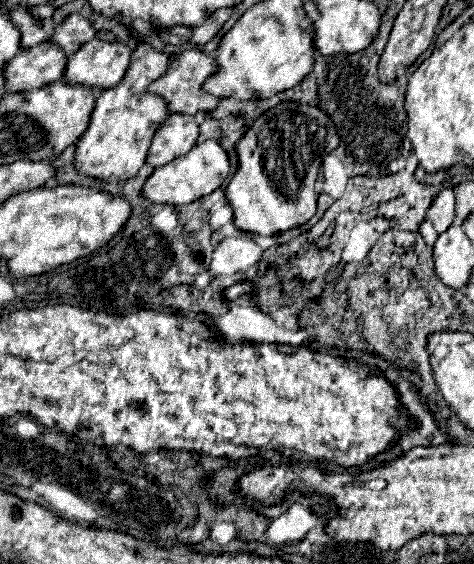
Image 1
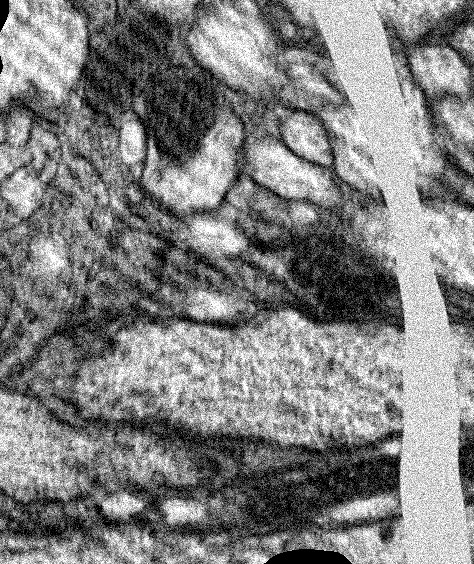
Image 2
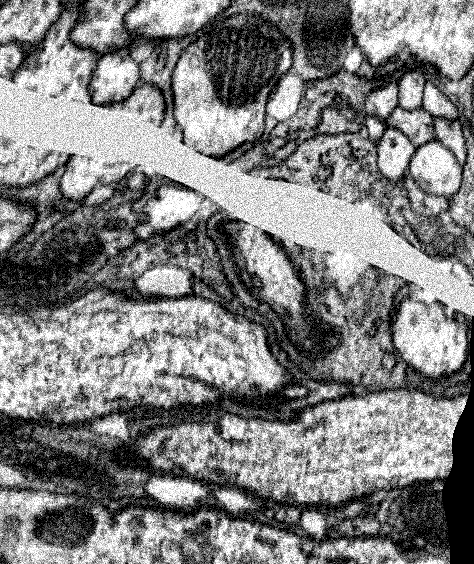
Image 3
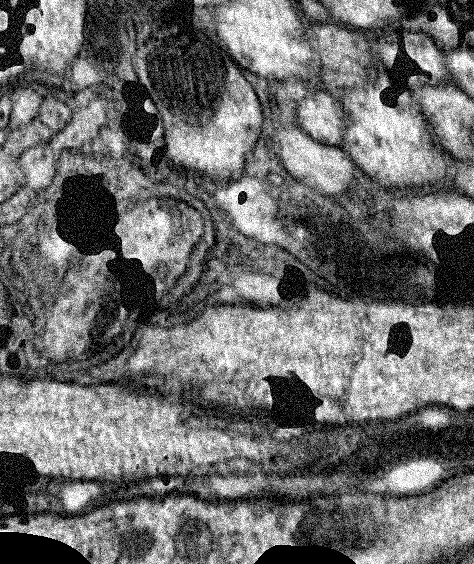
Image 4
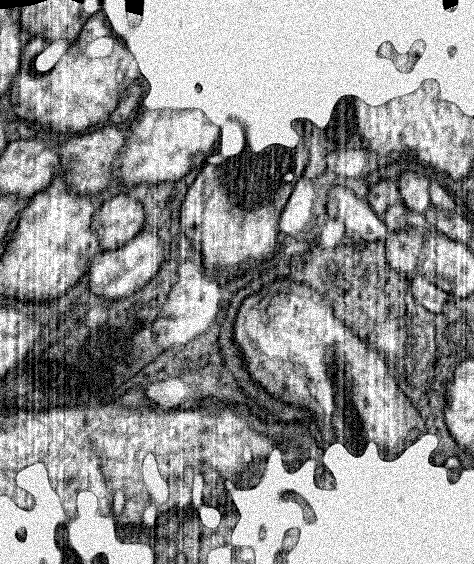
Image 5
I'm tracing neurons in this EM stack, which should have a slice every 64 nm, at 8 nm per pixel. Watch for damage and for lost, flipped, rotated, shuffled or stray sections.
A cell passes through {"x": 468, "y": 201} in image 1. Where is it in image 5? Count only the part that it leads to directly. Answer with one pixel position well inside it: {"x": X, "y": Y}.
{"x": 412, "y": 188}

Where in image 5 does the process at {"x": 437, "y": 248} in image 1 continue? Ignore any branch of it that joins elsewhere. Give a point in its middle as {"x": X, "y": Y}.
{"x": 402, "y": 249}

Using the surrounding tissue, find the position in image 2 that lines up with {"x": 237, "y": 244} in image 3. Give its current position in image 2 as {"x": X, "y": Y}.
{"x": 153, "y": 257}

